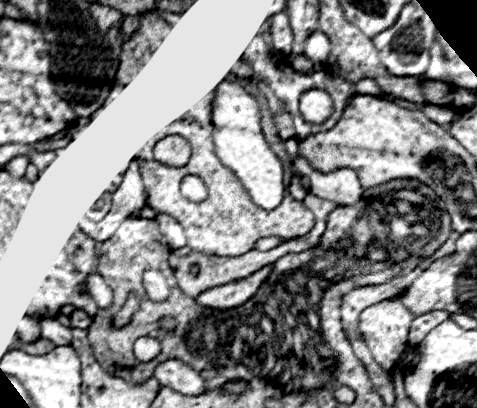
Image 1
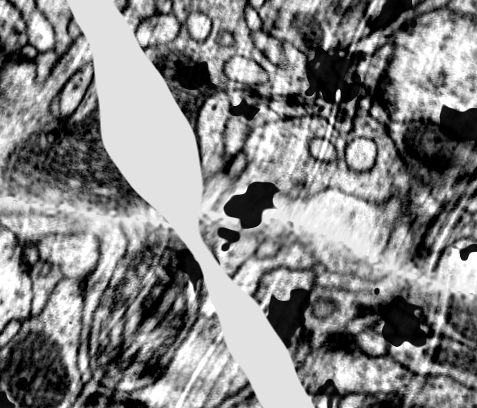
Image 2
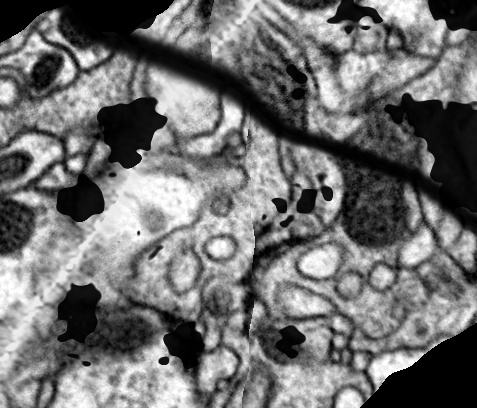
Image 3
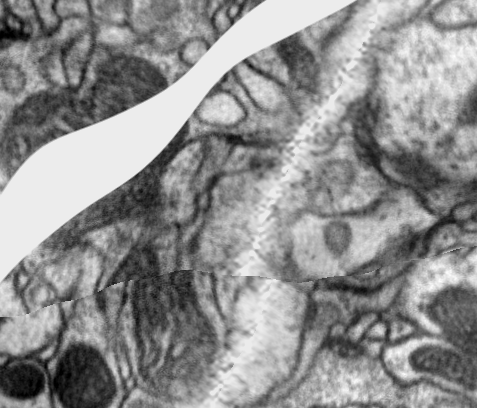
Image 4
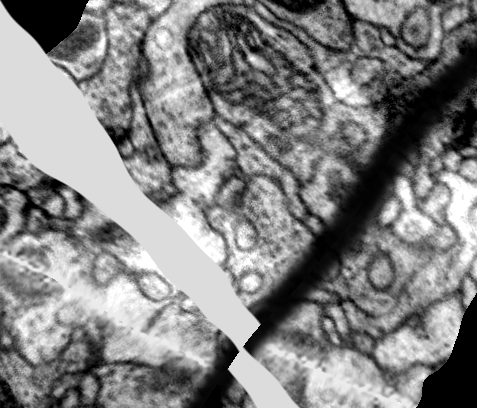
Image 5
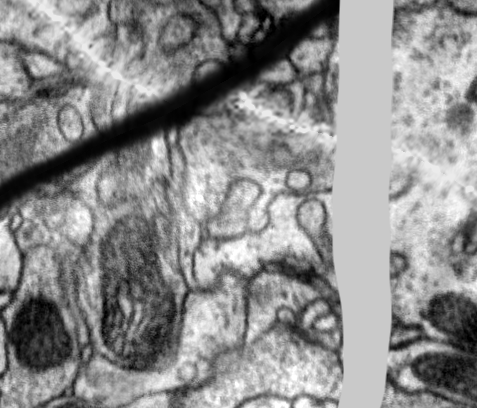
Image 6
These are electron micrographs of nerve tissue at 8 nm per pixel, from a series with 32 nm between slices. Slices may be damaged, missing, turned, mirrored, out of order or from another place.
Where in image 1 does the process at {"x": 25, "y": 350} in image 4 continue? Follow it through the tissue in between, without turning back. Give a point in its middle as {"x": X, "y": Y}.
{"x": 464, "y": 384}

